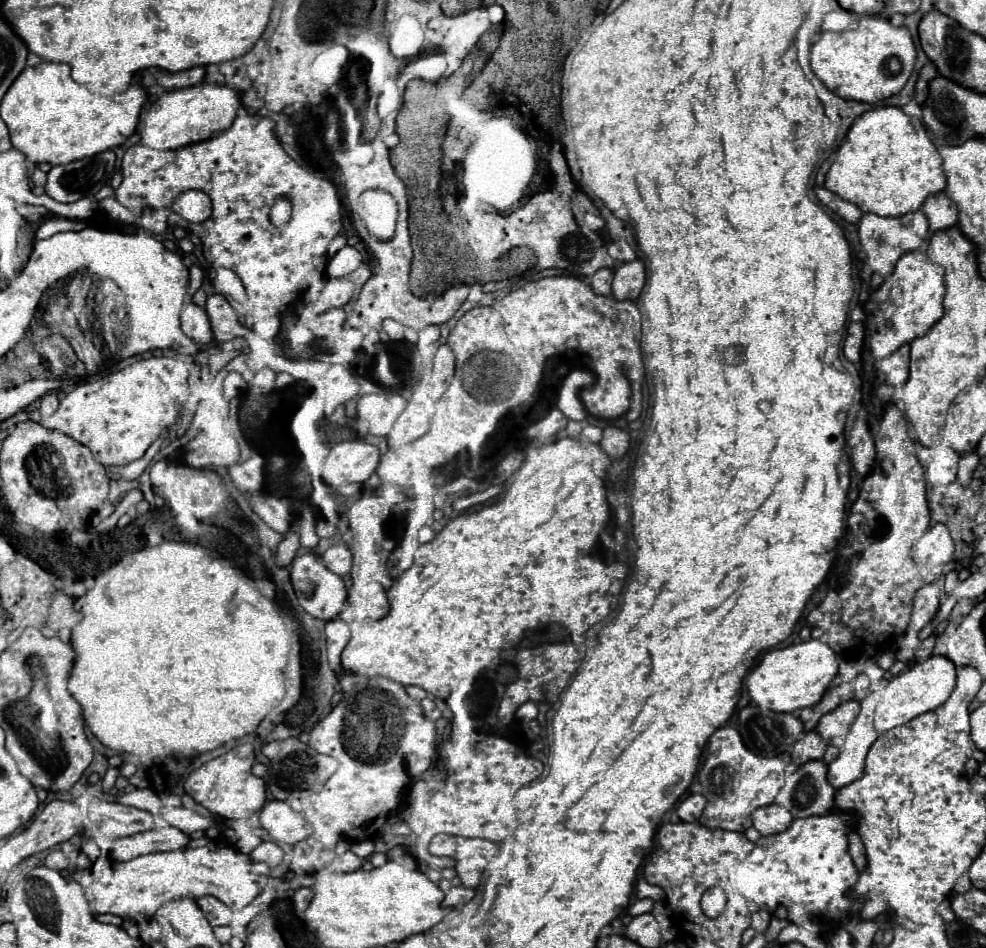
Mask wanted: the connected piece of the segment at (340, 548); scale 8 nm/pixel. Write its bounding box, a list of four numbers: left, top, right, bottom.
[322,545,352,575]

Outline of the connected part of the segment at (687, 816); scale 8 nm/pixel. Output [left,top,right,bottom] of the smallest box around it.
[676,795,706,821]

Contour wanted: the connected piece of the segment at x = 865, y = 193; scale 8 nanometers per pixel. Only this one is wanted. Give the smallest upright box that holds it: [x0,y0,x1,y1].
[824,105,946,217]

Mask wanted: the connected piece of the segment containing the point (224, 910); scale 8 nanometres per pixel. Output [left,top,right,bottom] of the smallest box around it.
[198,895,232,927]

